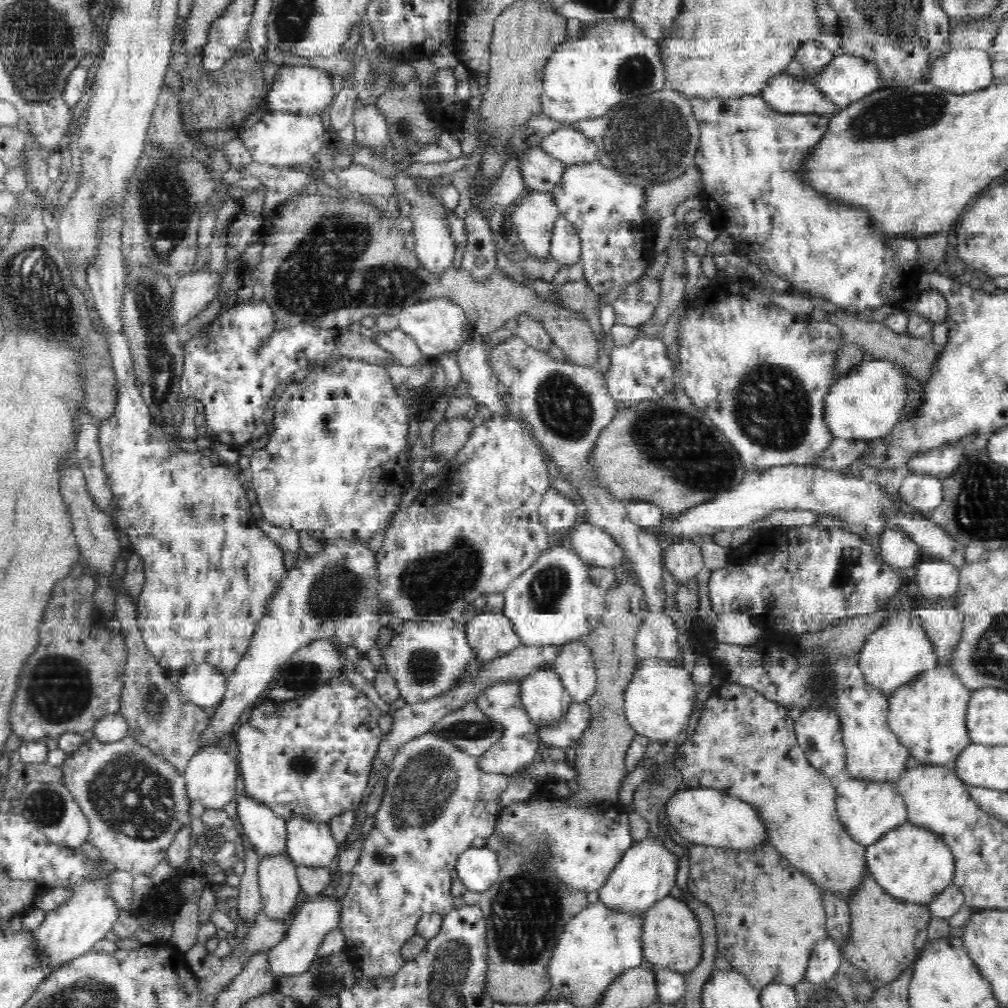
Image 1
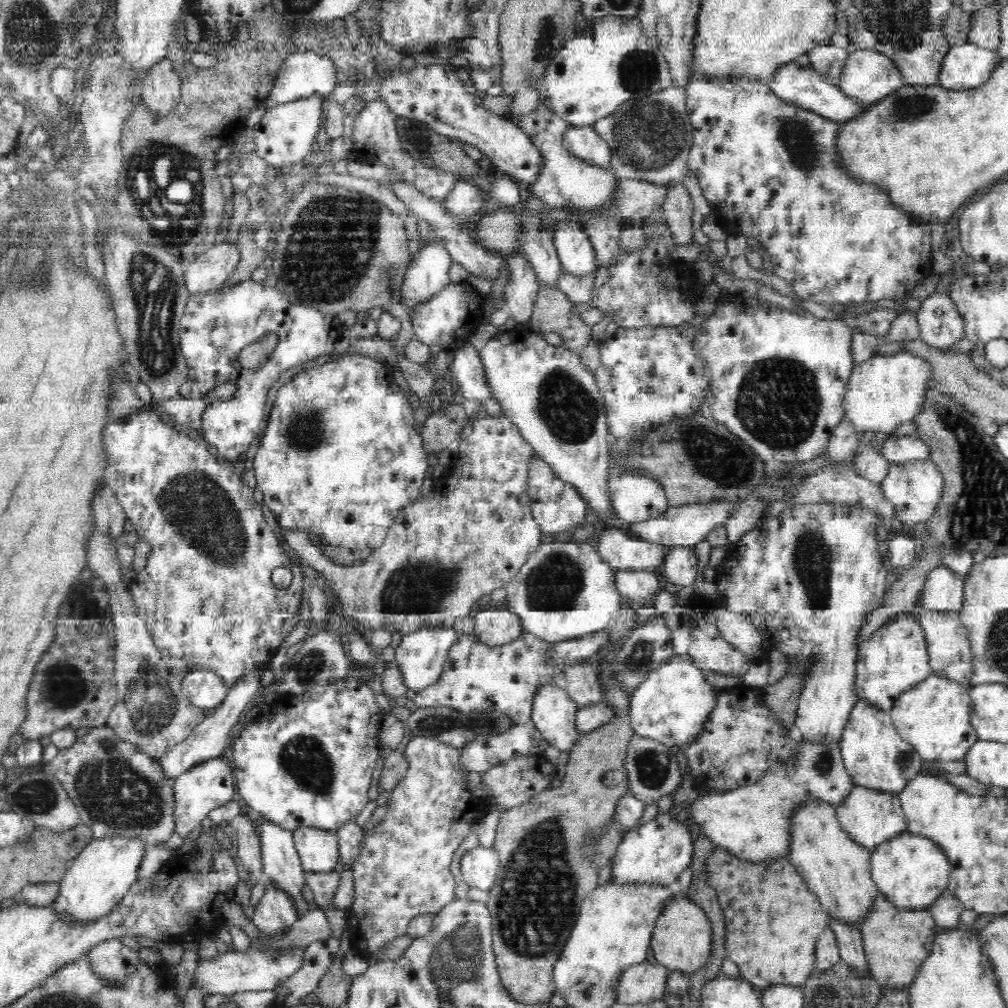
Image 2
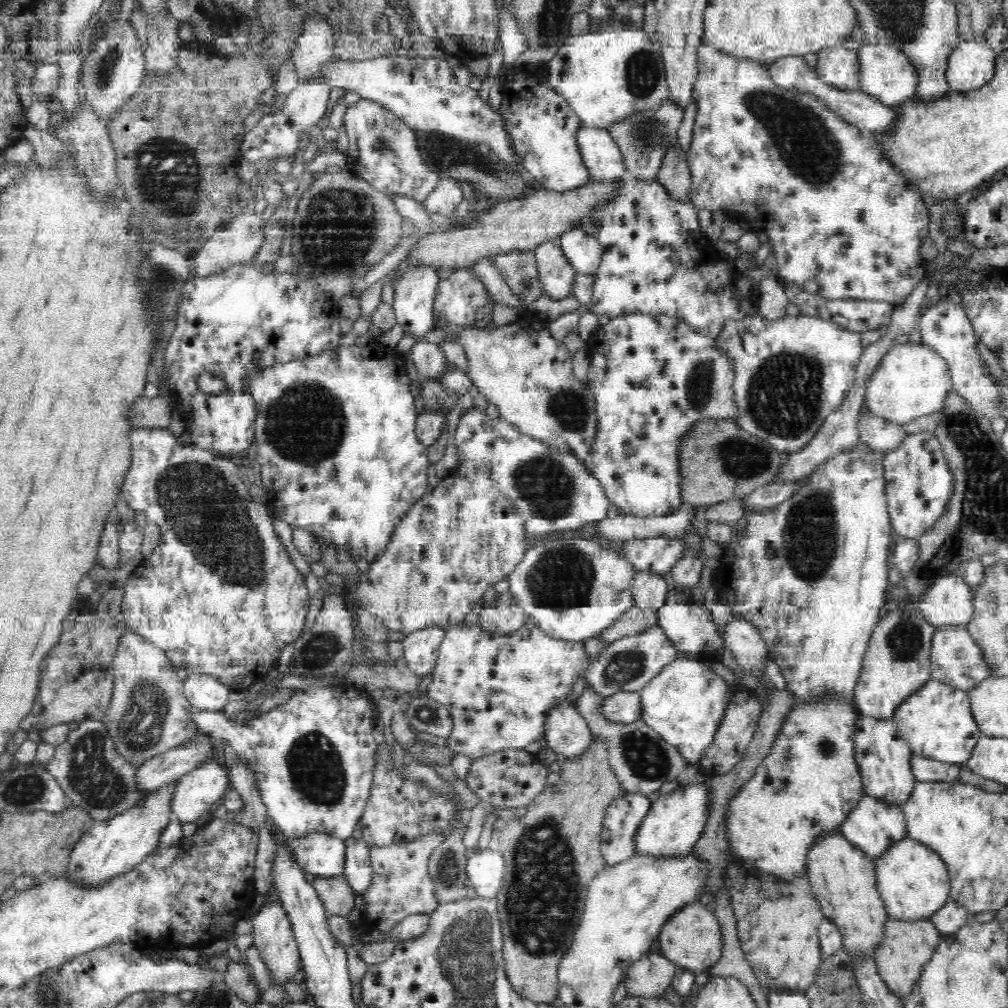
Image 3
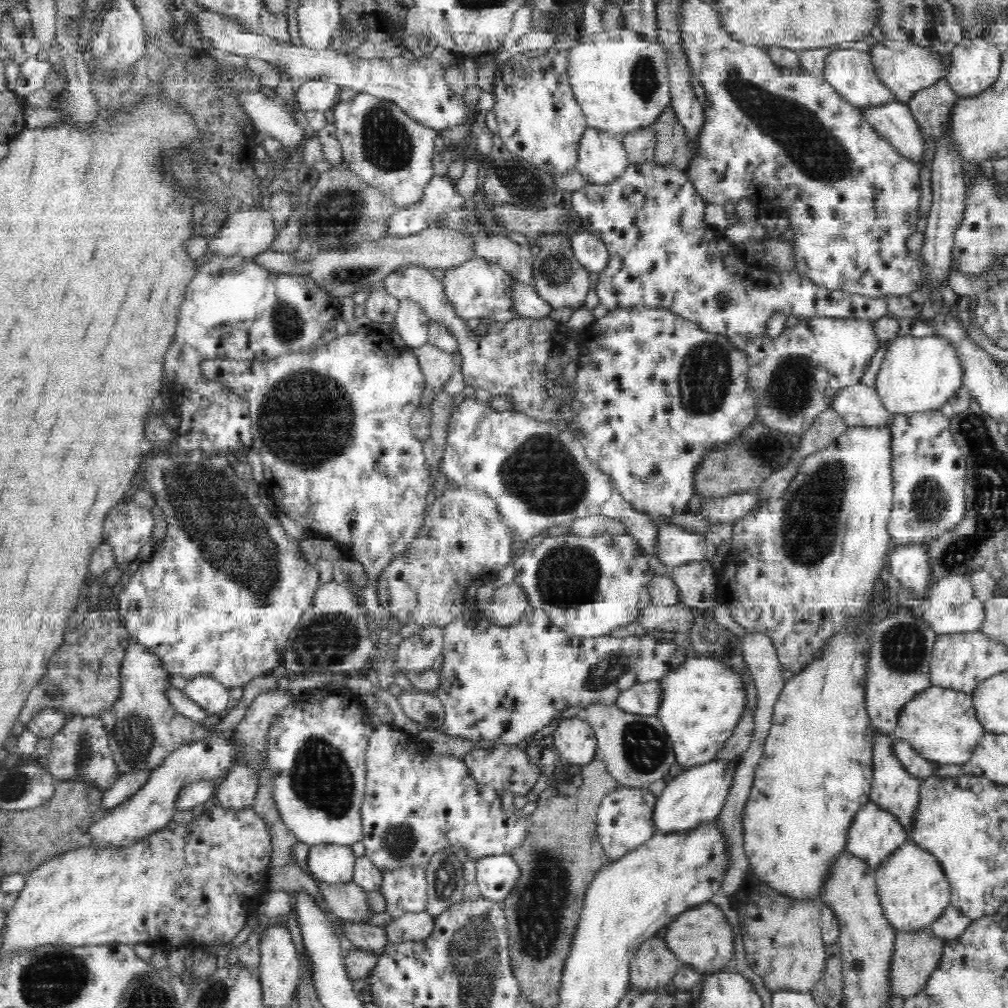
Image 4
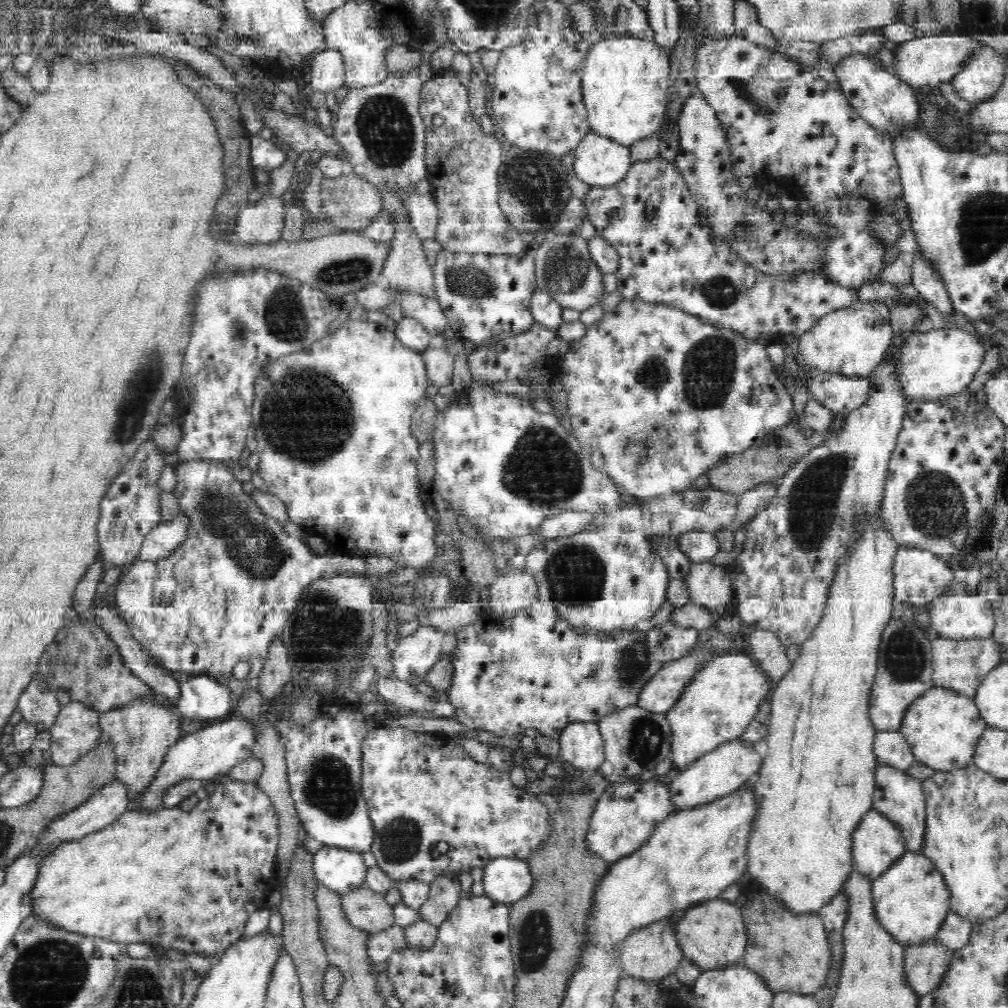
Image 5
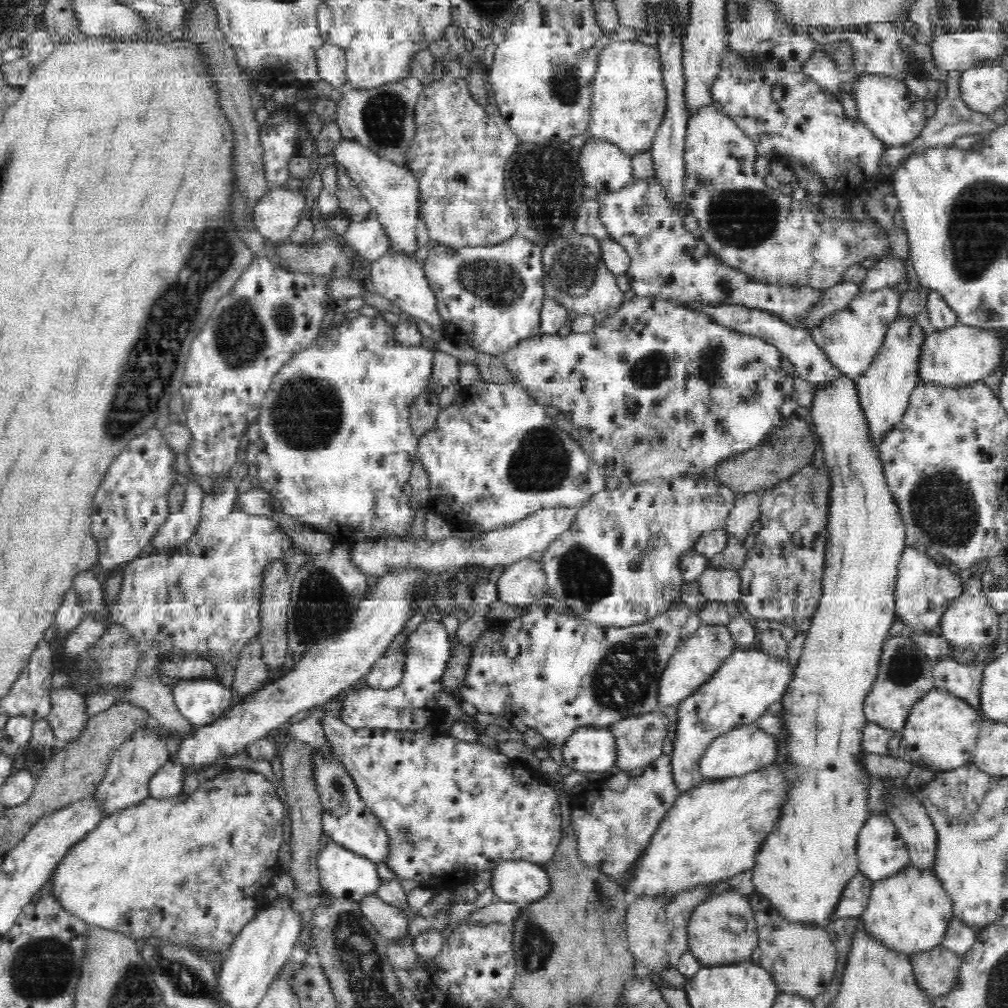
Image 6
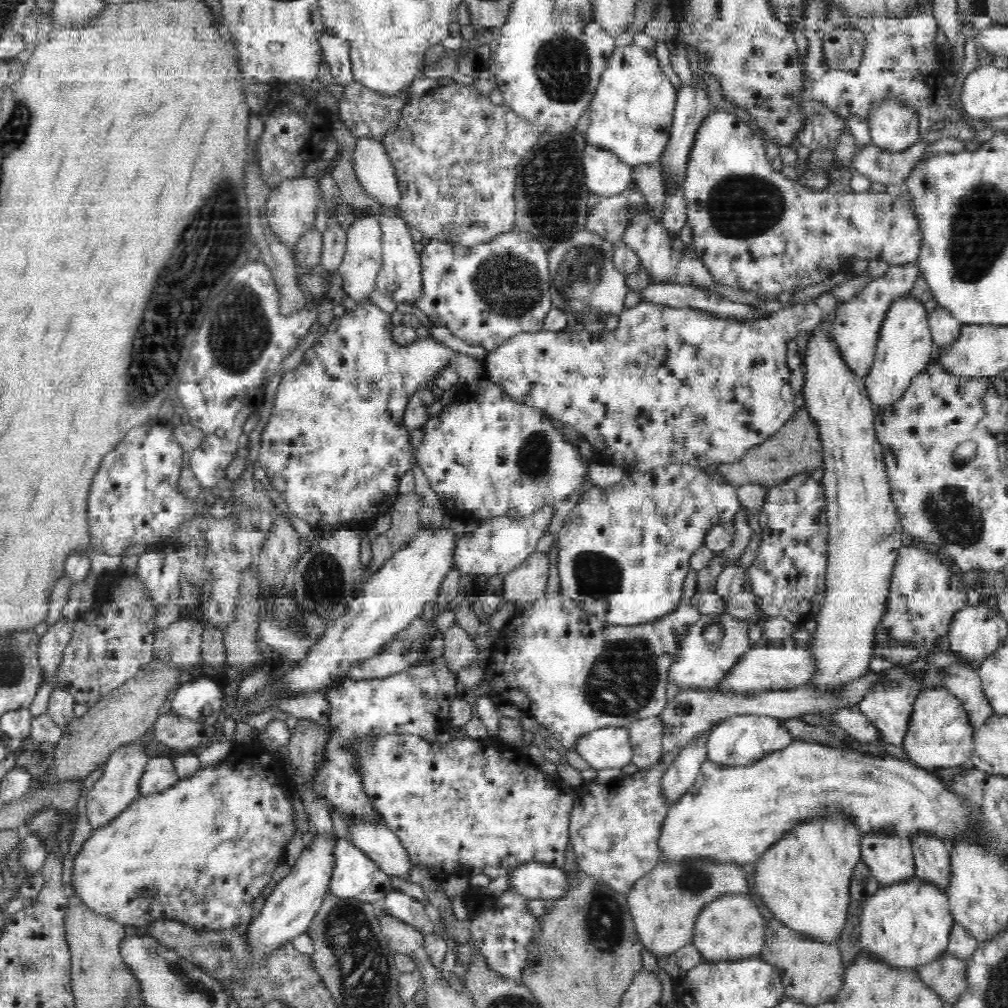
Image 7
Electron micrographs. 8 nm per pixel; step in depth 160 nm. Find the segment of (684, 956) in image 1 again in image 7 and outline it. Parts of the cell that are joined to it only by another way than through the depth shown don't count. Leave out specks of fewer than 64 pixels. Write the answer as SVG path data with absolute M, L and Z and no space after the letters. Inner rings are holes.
M732 894L732 896L722 896L716 902L709 902L698 915L692 943L701 952L704 960L732 960L746 957L756 957L765 947L766 942L766 920L758 906L752 902L750 896L746 894Z

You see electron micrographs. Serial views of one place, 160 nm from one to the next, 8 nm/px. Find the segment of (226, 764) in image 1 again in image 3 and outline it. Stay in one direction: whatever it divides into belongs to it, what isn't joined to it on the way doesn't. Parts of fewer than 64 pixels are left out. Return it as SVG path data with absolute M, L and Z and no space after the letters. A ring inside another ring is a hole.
M204 762L177 782L172 802L174 815L182 823L194 821L219 803L229 788L227 768Z

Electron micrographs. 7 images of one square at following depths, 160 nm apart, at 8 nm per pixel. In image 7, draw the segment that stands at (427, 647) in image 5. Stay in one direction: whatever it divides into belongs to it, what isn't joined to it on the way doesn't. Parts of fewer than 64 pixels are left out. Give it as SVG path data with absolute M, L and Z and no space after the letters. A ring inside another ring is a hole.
M438 658L436 666L422 664L416 668L410 667L407 671L397 673L384 678L353 679L341 678L330 684L323 694L328 701L328 738L324 742L324 750L320 754L318 764L314 766L314 774L310 776L309 786L323 802L330 804L330 808L336 814L340 814L343 820L349 824L368 823L368 825L385 826L385 818L376 811L372 798L365 789L363 770L359 763L361 748L372 739L379 739L394 735L417 736L432 744L437 743L436 736L440 736L450 723L450 700L456 695L454 678L446 667L444 658Z

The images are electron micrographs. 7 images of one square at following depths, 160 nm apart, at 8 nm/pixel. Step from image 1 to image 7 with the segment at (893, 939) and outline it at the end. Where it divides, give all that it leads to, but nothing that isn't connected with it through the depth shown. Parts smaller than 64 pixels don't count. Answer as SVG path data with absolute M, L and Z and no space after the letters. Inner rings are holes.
M950 954L916 970L922 982L929 986L945 1004L960 1001L968 990L967 963Z

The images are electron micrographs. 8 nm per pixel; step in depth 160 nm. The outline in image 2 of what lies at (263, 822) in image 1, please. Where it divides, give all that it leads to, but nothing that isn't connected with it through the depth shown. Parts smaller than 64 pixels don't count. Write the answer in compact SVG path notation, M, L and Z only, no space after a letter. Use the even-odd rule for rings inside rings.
M264 820L261 827L261 863L262 863L262 878L267 881L267 884L284 891L296 913L300 916L306 916L310 911L310 902L304 898L302 890L306 888L307 885L307 872L302 866L299 854L297 853L297 848L295 847L295 842L293 841L293 833L290 831L282 830L282 828L273 825L270 821Z

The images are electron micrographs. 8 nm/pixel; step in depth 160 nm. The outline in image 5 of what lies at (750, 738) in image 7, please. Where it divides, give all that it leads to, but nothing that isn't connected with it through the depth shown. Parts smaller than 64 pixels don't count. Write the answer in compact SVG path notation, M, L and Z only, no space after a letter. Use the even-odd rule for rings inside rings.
M741 736L720 743L714 750L706 752L704 756L673 777L671 791L676 810L711 802L732 792L734 788L753 781L761 771L764 757L756 750L754 742L744 740Z

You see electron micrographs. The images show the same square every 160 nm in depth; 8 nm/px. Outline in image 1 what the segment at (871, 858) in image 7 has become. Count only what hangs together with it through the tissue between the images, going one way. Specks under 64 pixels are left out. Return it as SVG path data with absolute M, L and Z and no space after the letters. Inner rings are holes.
M848 779L843 781L836 788L836 803L837 813L840 822L845 826L846 832L861 845L865 847L878 842L885 834L891 832L900 825L907 822L906 805L900 797L897 789L897 783L887 782L868 782L858 779Z

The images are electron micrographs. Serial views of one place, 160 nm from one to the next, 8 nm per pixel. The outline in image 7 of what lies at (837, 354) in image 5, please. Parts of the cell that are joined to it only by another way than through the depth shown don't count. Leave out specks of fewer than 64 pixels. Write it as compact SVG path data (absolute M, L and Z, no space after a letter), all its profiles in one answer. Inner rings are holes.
M912 262L906 264L889 264L887 272L880 278L874 278L866 284L851 301L845 302L840 308L836 326L833 327L833 338L839 343L840 352L843 354L847 365L852 372L866 378L872 370L876 358L879 327L882 327L886 310L894 302L894 298L903 296L914 286L916 279L921 275L919 266Z

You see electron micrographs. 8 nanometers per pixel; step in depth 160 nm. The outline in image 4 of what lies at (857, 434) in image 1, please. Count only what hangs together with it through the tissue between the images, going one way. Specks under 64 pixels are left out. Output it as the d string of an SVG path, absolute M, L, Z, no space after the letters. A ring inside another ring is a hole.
M908 331L889 342L875 385L889 412L902 414L928 408L941 408L963 384L965 366L949 336L920 338Z

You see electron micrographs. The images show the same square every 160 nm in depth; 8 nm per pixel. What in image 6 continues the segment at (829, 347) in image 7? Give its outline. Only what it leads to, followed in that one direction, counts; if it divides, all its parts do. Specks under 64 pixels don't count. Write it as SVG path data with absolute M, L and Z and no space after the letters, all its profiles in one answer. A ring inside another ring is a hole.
M838 369L836 378L814 386L809 410L822 447L823 466L830 479L826 502L827 546L818 608L806 631L795 677L780 700L785 710L785 731L777 736L779 753L775 758L775 762L791 764L800 782L797 782L790 804L784 807L777 829L756 855L753 876L758 892L774 904L773 908L782 918L825 930L836 919L834 914L846 884L859 872L858 835L869 818L864 770L858 765L856 754L861 750L860 730L867 721L864 700L876 680L883 646L896 618L895 585L898 565L906 548L906 527L889 489L879 445L873 439L857 381Z

